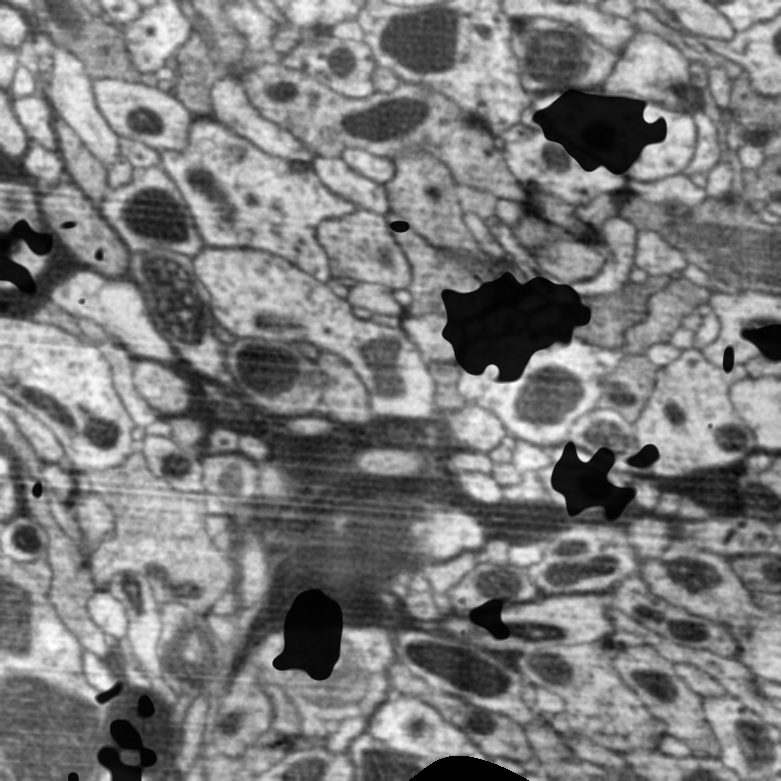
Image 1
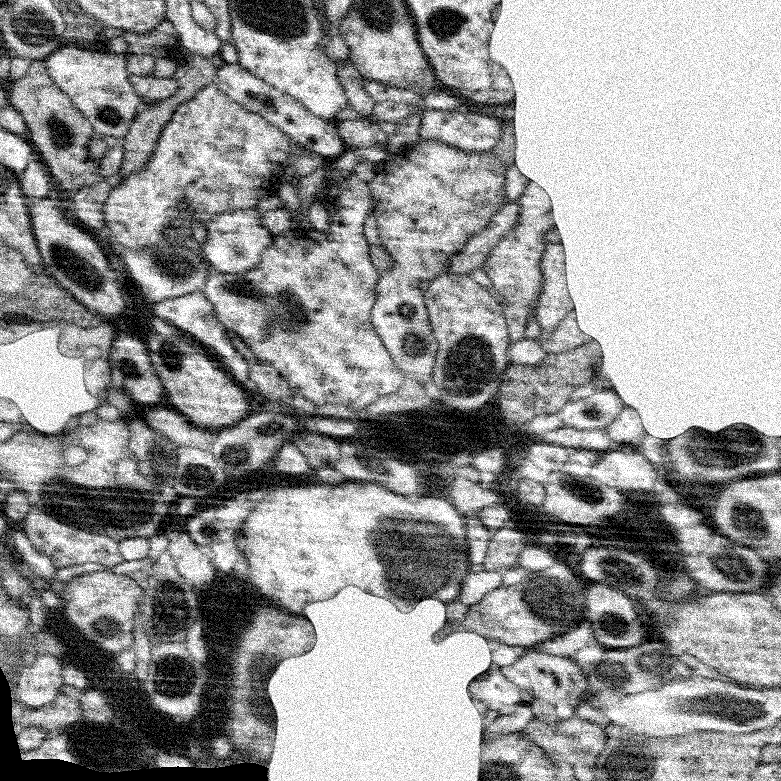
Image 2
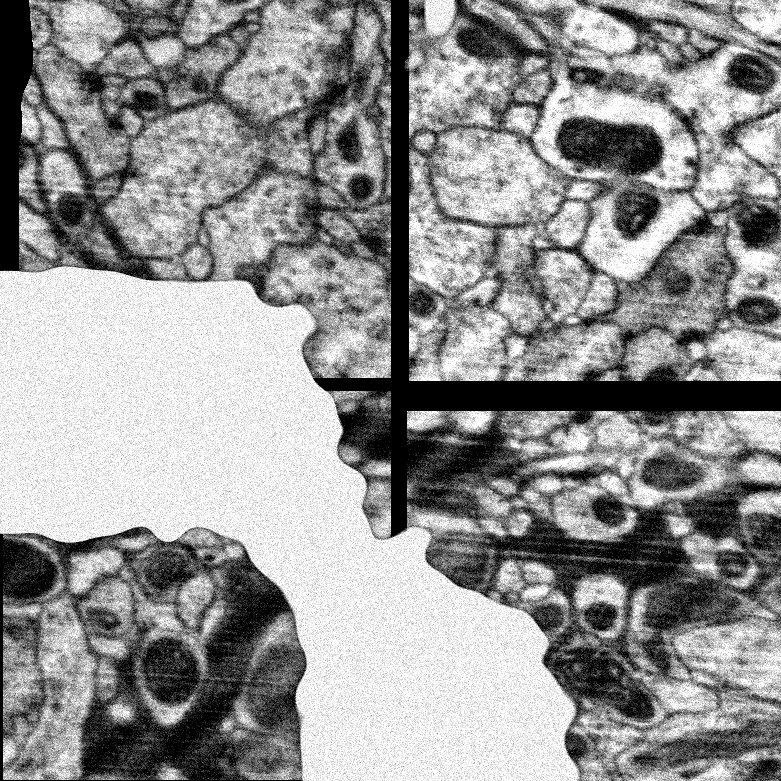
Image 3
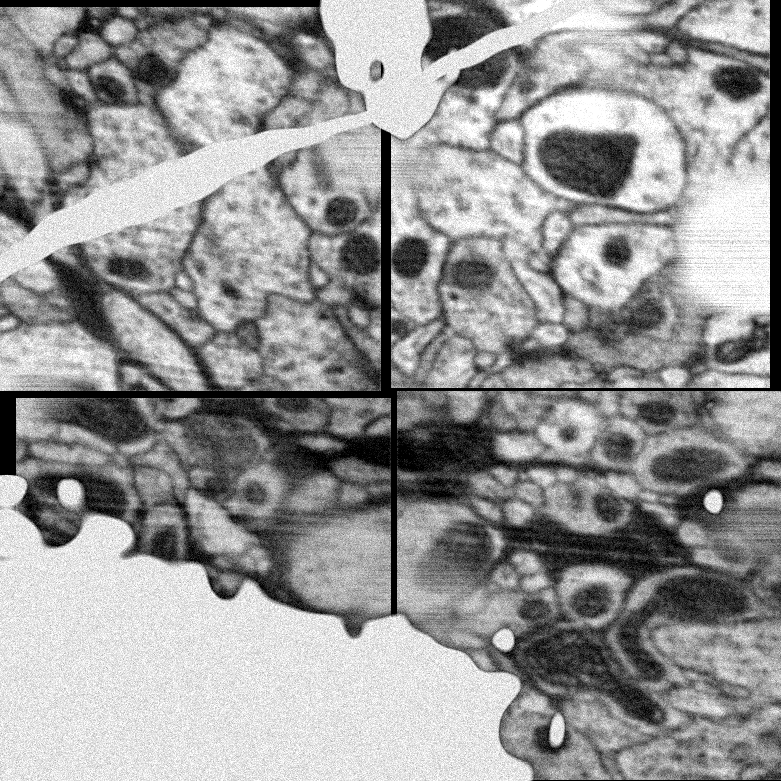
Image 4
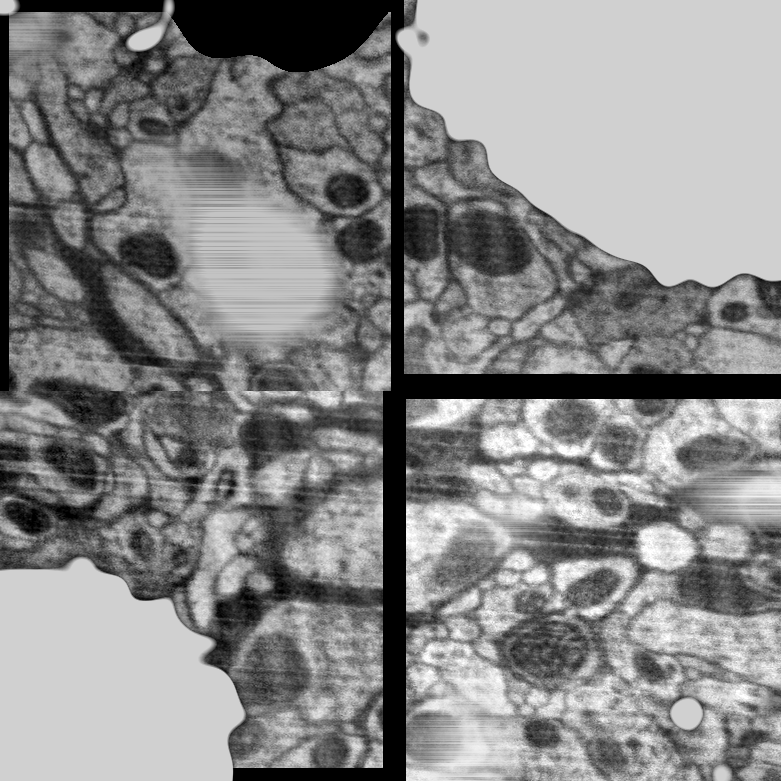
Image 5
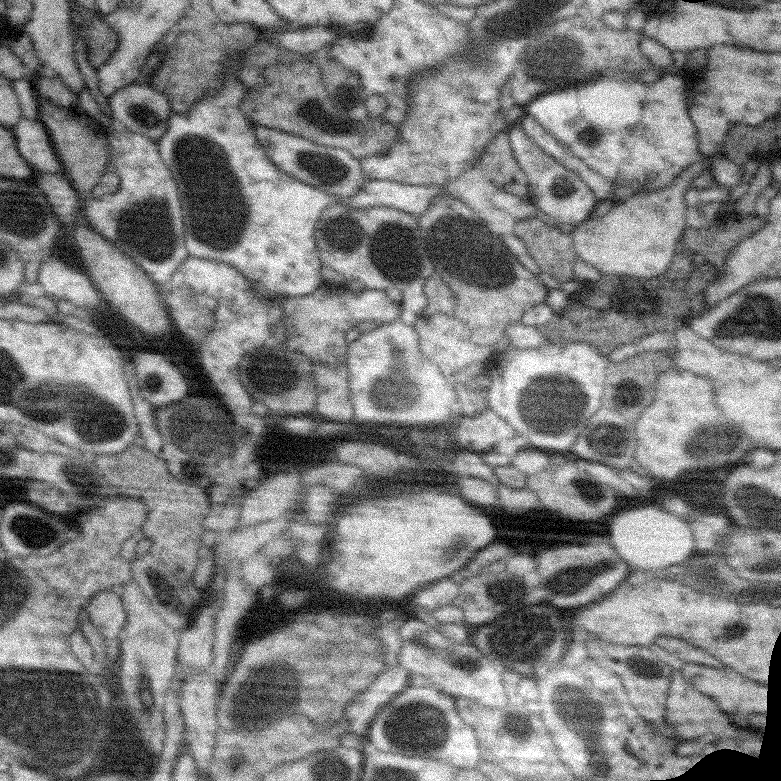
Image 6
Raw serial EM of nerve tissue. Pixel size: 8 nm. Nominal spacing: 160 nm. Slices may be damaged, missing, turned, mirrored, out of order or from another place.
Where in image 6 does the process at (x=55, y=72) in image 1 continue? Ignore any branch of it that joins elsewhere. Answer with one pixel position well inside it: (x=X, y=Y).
(x=51, y=29)

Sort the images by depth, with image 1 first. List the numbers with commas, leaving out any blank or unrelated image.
1, 6, 5, 4, 3, 2

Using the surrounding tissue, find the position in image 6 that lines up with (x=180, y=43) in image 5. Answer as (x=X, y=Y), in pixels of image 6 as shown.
(x=171, y=32)

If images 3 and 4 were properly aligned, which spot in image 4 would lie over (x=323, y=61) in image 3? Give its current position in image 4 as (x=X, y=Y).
(x=293, y=76)

